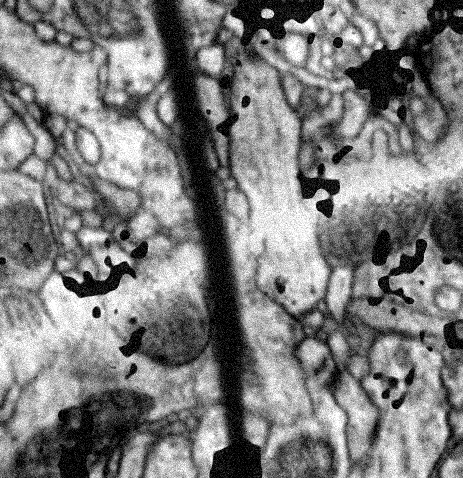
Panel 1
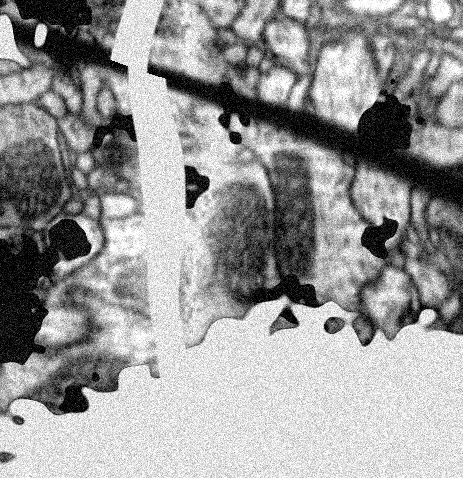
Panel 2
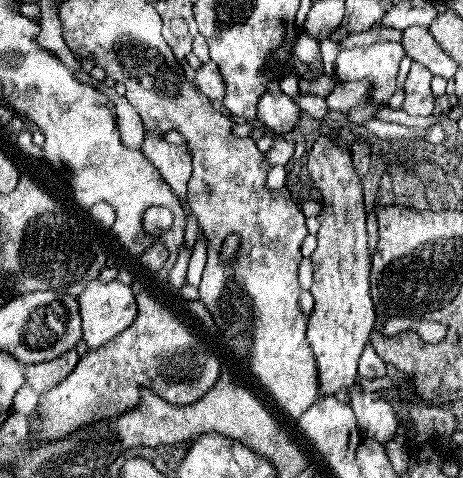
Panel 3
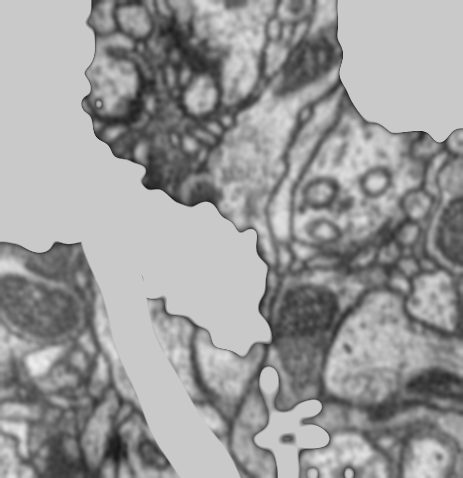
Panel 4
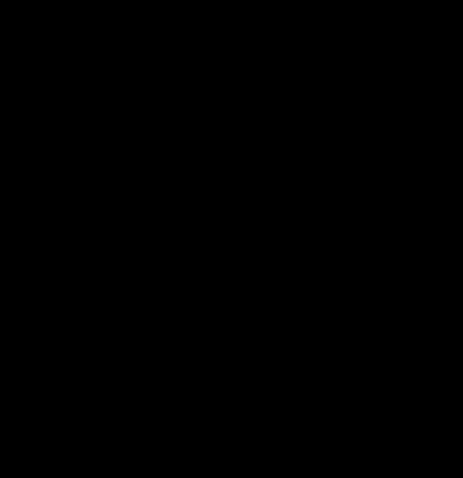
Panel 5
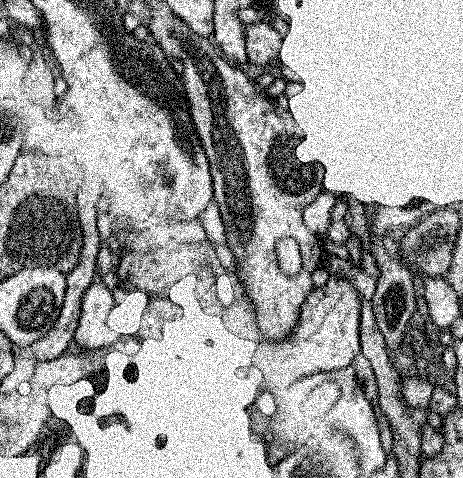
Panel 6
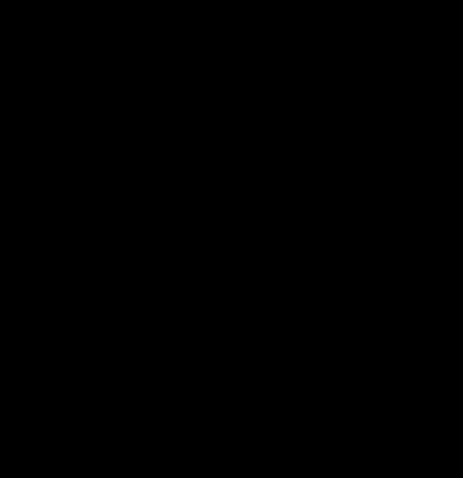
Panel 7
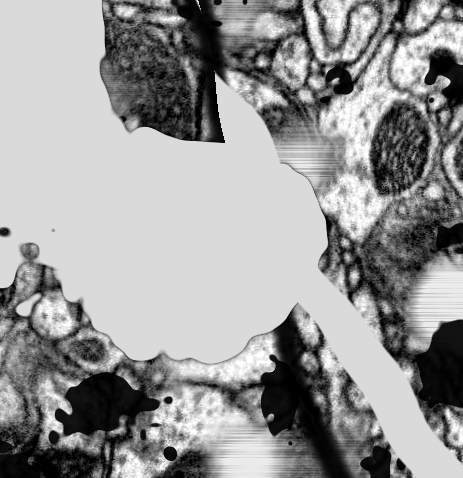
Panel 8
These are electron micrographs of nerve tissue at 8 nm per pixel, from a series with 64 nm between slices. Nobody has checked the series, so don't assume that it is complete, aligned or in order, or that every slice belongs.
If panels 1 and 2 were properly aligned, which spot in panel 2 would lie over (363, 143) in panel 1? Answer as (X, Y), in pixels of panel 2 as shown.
(445, 107)

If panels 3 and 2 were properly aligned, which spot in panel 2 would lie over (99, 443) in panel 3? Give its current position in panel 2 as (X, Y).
(80, 379)

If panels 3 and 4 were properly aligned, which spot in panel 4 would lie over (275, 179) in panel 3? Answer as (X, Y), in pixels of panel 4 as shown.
(206, 173)

